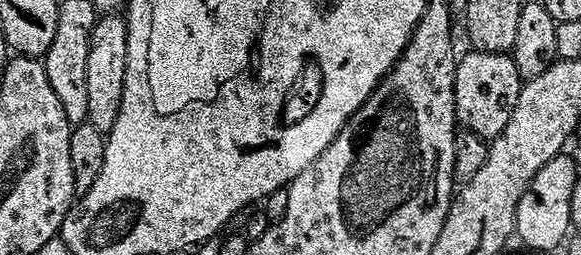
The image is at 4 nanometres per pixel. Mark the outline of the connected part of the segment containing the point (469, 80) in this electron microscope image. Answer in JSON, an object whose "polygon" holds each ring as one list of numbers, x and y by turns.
{"polygon":[[470,50,469,55,460,56,457,72,455,73,455,105,457,106,457,117,460,126,466,131,473,131,486,141,492,141,505,131,509,124,509,114,513,112,517,98,521,96,523,80,515,61,508,54,496,55,486,51]]}

